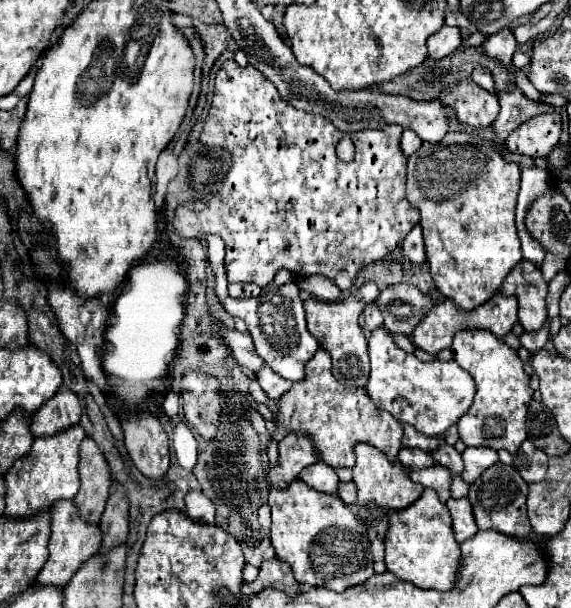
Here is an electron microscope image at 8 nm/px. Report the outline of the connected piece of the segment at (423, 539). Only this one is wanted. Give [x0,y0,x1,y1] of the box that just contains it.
[384,489,460,591]

